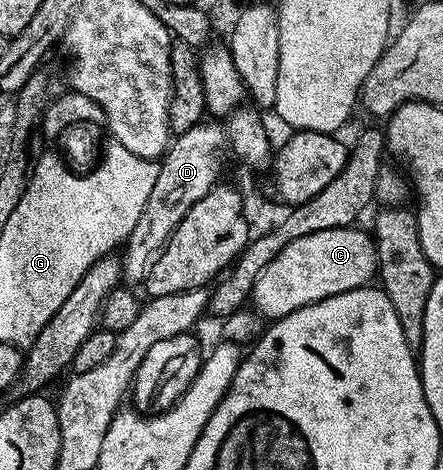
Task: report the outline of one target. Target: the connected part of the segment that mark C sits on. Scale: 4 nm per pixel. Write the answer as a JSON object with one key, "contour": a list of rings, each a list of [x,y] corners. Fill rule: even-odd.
{"contour":[[[359,228],[326,229],[293,239],[293,243],[284,247],[273,263],[257,275],[257,283],[249,298],[255,313],[263,319],[278,319],[303,305],[370,286],[379,268],[379,260],[374,236]]]}

